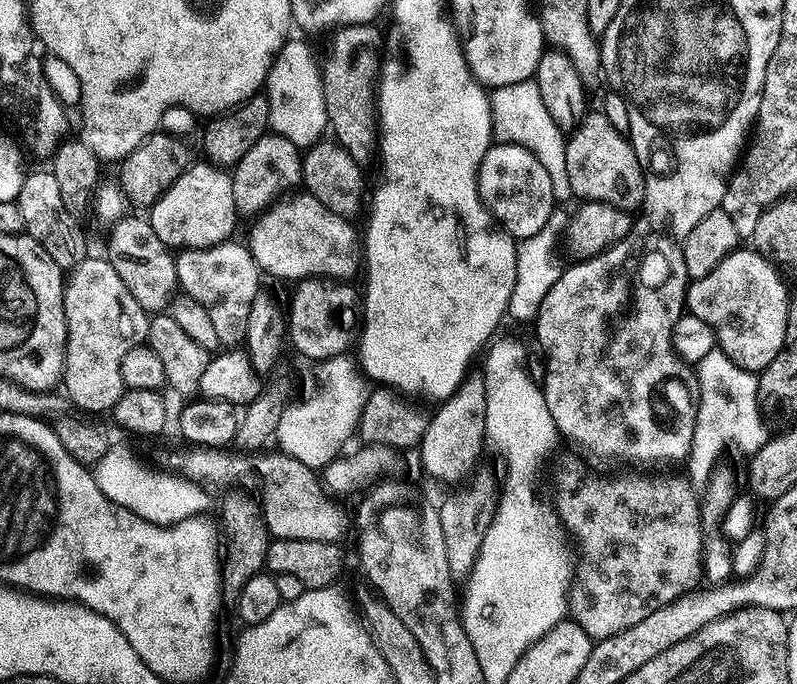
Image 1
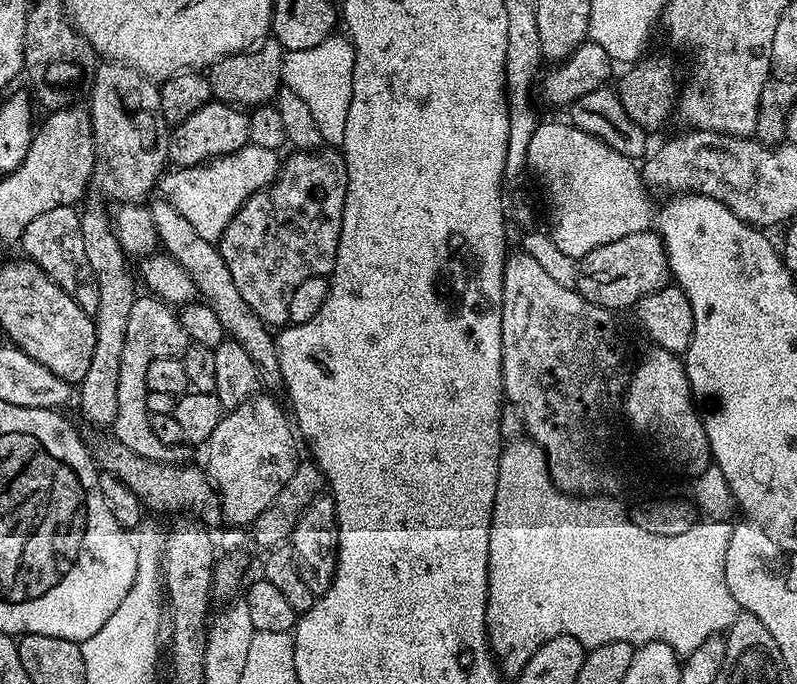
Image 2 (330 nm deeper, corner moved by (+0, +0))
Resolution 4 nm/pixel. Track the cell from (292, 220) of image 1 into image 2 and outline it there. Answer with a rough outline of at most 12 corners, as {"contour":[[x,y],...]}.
{"contour":[[249,142],[189,168],[158,192],[216,242],[240,207],[275,180],[277,149]]}

